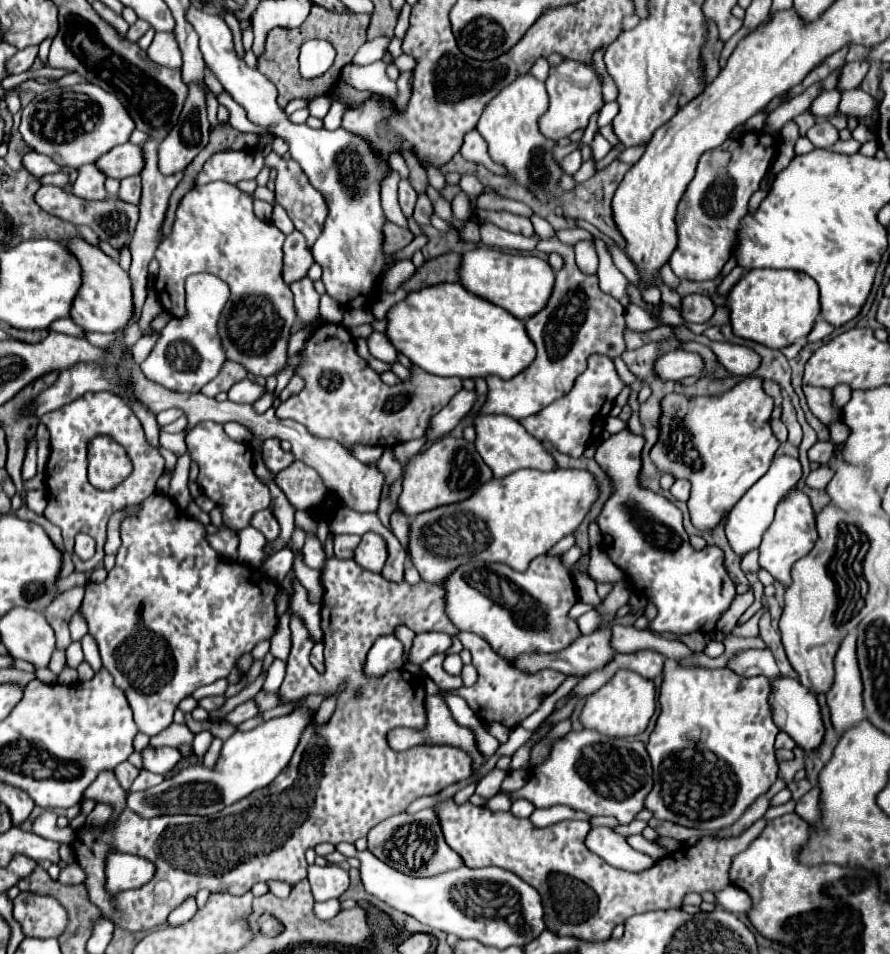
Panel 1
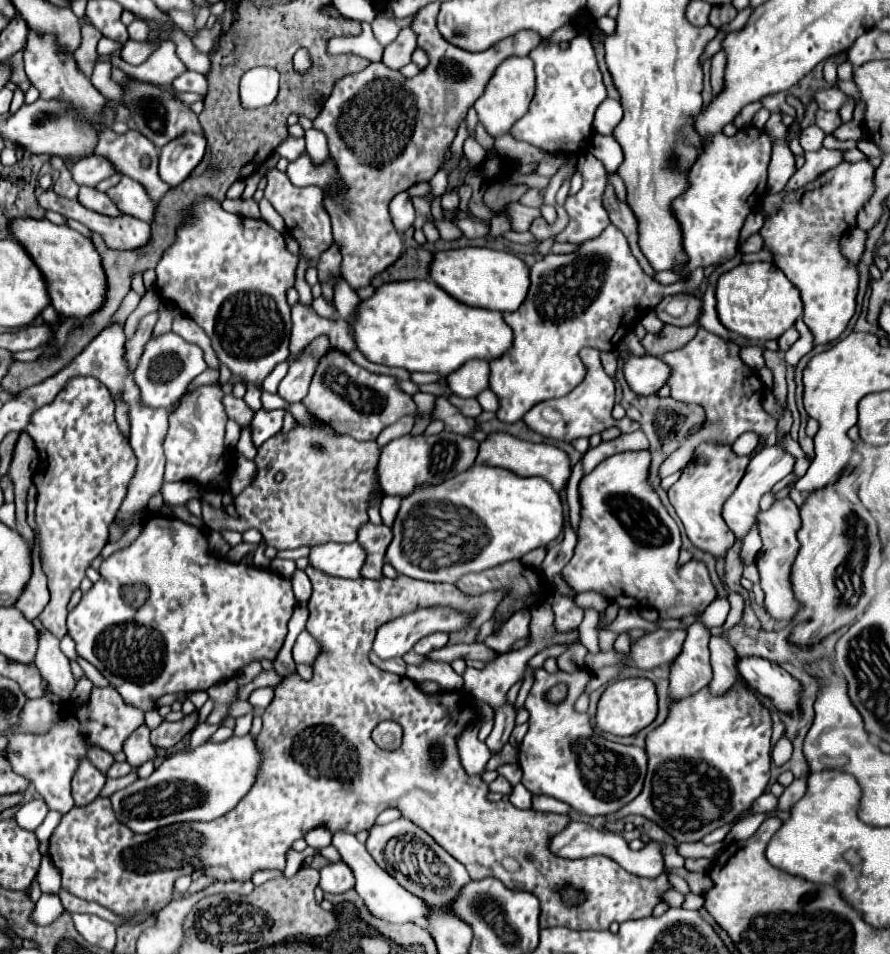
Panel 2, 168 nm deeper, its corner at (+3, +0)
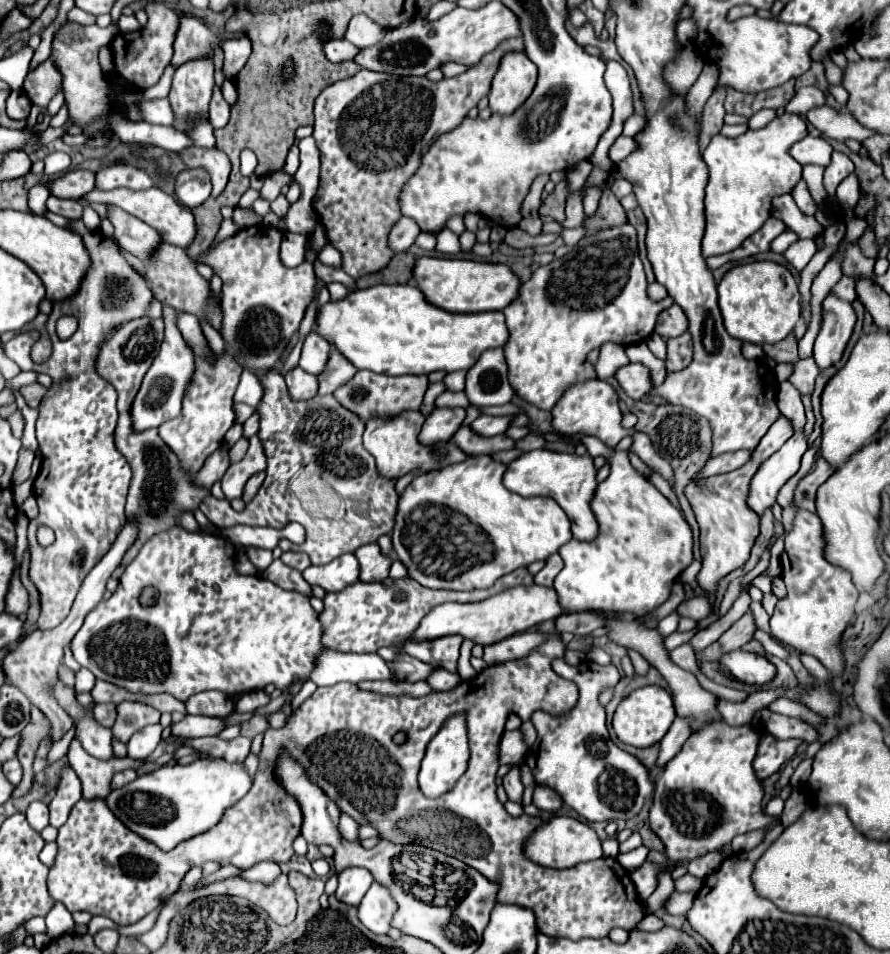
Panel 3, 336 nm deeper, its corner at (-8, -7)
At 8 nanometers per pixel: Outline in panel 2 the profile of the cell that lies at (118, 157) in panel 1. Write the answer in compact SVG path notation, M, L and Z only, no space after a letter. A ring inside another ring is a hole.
M99 155L83 157L81 161L77 161L71 167L73 181L77 185L85 185L85 187L95 187L101 179L105 179L113 173L115 173L115 167L111 165L111 161L107 161L105 157L99 157Z

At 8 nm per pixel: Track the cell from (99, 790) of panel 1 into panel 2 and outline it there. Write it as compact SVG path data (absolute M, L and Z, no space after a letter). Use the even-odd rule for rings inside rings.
M91 747L91 751L87 751L87 757L89 757L89 761L91 761L97 769L101 769L103 773L107 773L107 769L109 769L111 763L113 763L113 757L111 757L107 751L99 749L99 747Z

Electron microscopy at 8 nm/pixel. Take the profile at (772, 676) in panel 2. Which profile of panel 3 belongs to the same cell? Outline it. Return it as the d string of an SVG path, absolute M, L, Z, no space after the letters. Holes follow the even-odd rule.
M734 650L734 654L726 654L720 666L728 676L736 678L738 682L754 686L768 684L776 676L776 666L772 666L766 656L756 656L744 650Z

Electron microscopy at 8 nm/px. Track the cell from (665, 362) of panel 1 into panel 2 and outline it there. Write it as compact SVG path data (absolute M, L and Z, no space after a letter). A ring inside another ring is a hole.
M629 357L623 359L623 375L637 395L653 395L667 383L669 367L659 357Z

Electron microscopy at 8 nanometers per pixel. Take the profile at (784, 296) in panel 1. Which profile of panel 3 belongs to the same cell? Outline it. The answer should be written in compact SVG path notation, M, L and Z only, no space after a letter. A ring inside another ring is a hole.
M750 262L734 266L718 284L718 304L724 328L732 338L752 344L776 344L784 340L800 318L800 292L792 272L776 262Z

